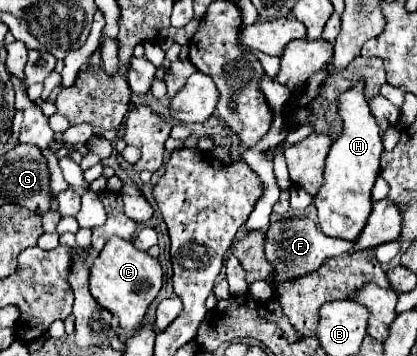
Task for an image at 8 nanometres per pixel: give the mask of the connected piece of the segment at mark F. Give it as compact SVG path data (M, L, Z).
M285 218L279 222L271 222L269 230L265 232L265 256L267 262L271 262L271 278L269 284L273 290L277 290L283 282L301 278L305 274L315 272L323 260L339 256L351 248L351 242L339 240L339 238L325 238L325 234L315 226L313 220L309 218Z

